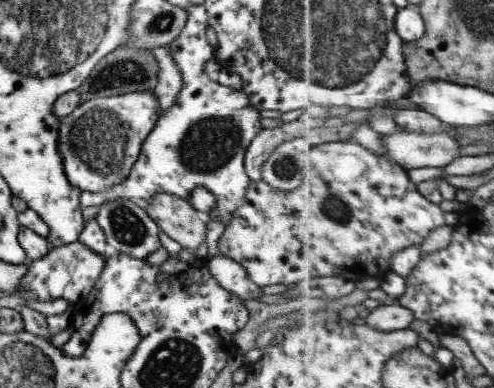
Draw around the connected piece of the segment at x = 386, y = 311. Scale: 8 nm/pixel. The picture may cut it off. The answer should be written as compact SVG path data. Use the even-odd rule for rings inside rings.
M401 304L379 305L368 314L366 324L373 329L397 331L407 329L415 319L413 311Z

